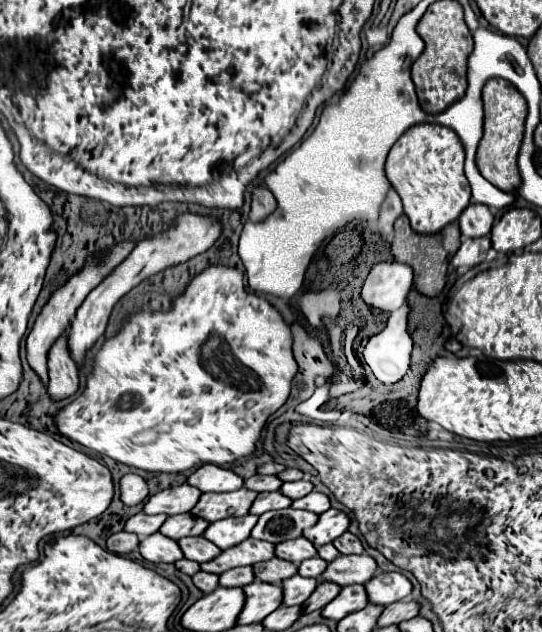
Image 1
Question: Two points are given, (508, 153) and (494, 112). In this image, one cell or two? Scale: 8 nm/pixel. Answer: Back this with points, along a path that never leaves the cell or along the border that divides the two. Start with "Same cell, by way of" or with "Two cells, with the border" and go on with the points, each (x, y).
Same cell, by way of (492, 144)

